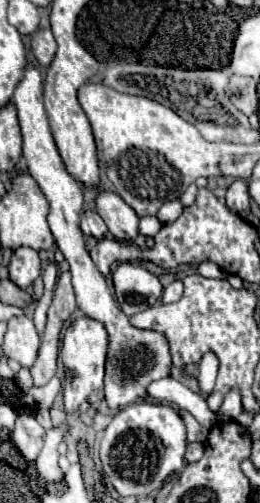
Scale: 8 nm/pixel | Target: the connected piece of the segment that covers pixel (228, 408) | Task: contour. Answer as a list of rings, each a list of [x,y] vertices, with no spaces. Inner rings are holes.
[[[229,390],[225,394],[225,400],[223,400],[223,406],[219,410],[219,414],[225,414],[229,418],[237,418],[239,414],[243,412],[243,406],[241,406],[241,392],[239,390]]]

